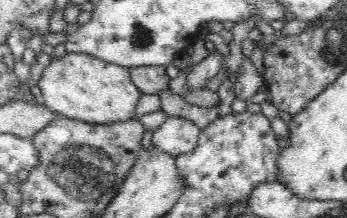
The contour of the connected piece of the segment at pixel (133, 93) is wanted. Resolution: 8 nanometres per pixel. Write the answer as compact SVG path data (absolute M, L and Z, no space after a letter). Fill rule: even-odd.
M69 55L54 58L44 68L38 81L45 107L59 116L84 121L85 123L110 124L126 123L135 118L136 106L142 96L141 92L160 94L168 90L170 76L166 67L124 68L112 63L105 63L90 55Z

